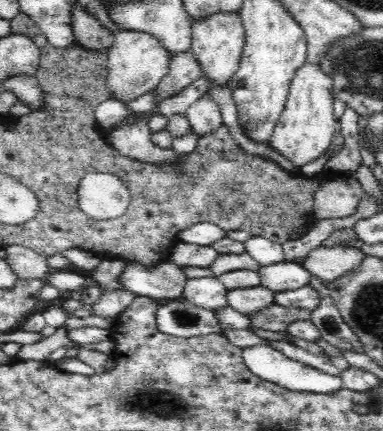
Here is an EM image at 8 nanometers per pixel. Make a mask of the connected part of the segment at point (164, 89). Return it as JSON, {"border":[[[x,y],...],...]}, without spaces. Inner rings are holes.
{"border":[[[185,51],[181,55],[172,57],[169,74],[155,89],[155,103],[181,94],[191,83],[197,82],[203,76],[201,65],[192,51]]]}

